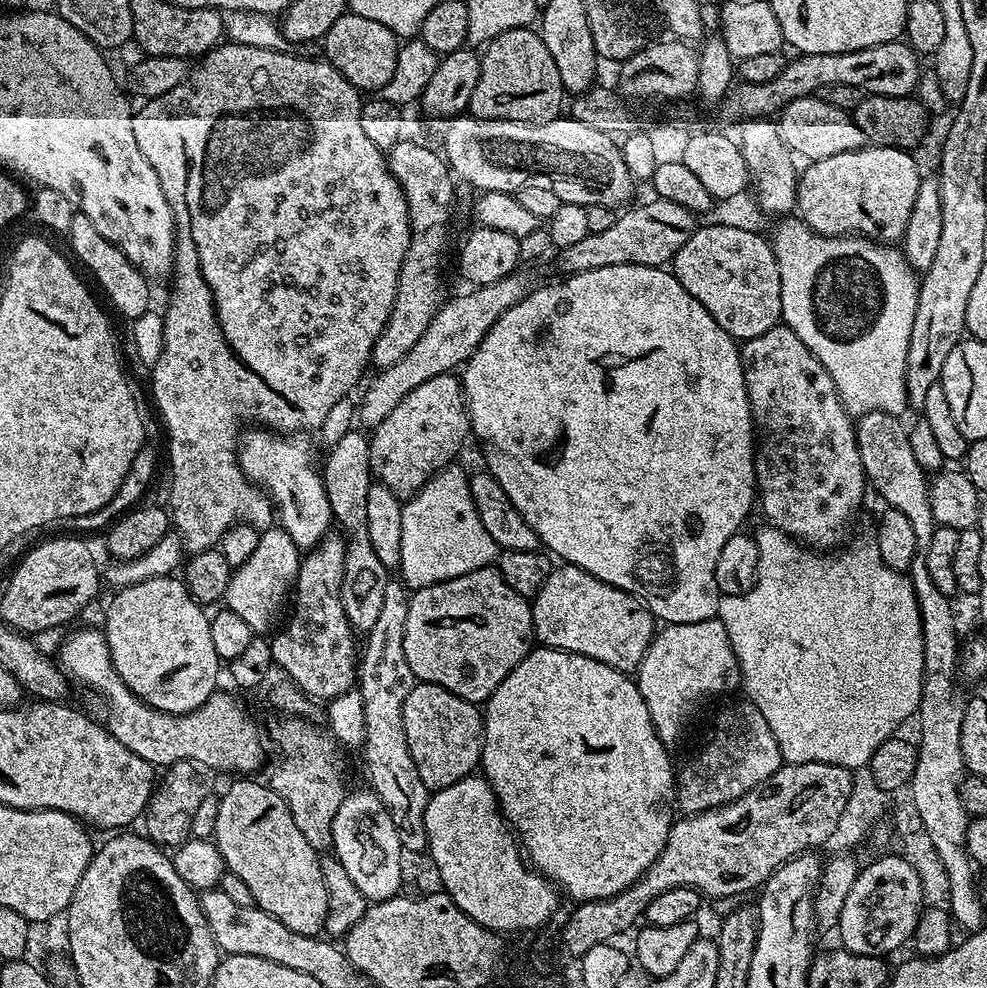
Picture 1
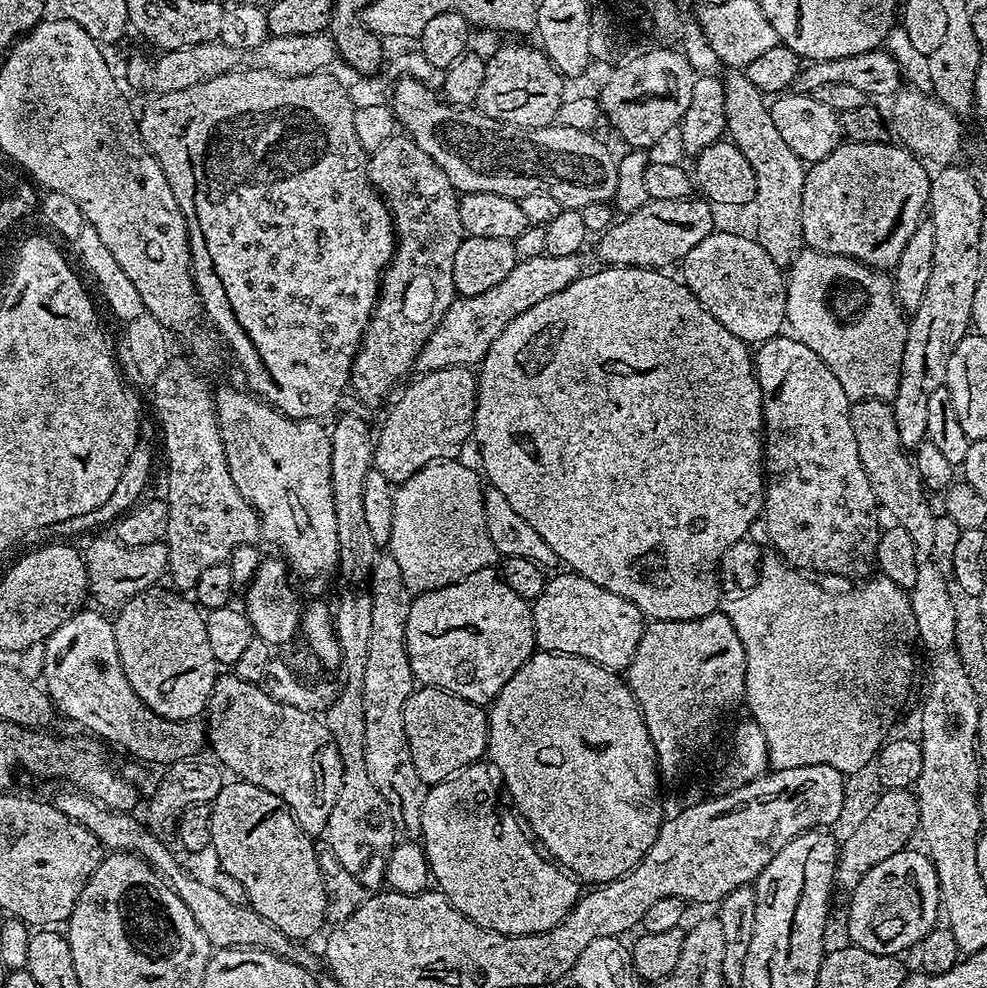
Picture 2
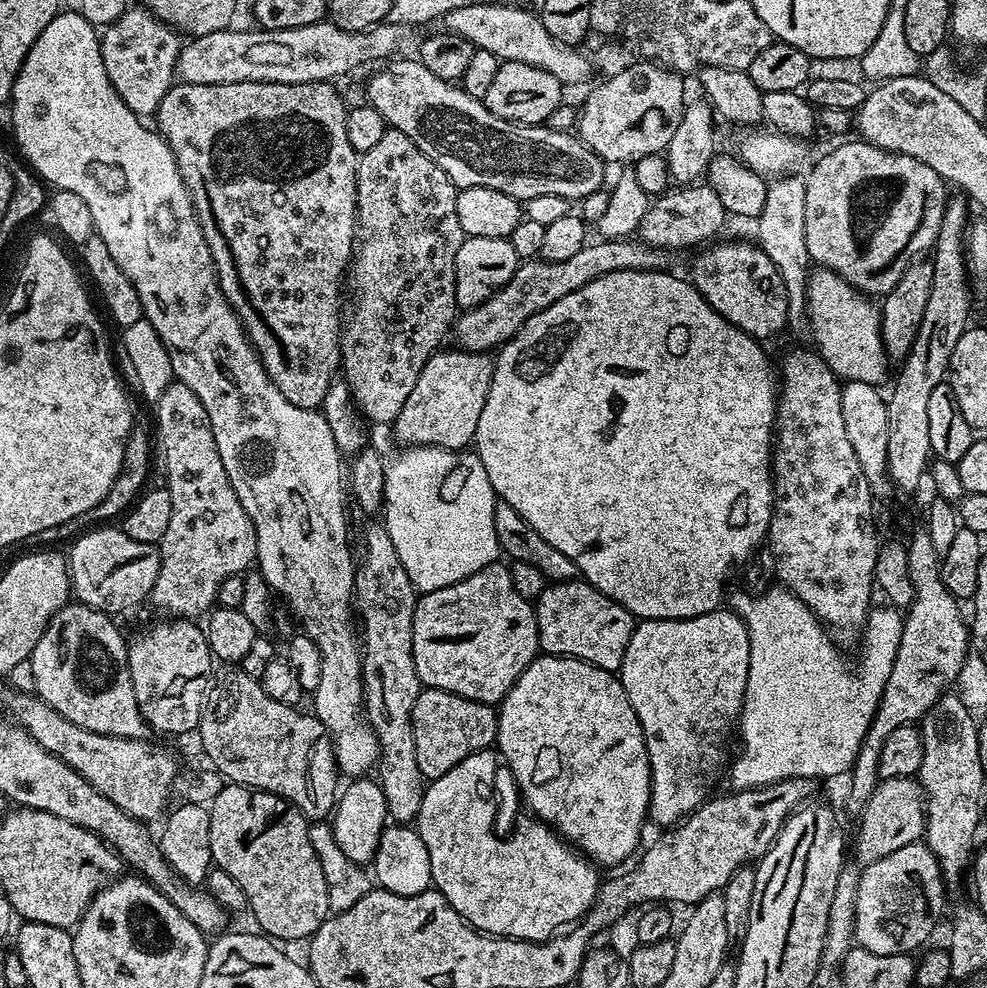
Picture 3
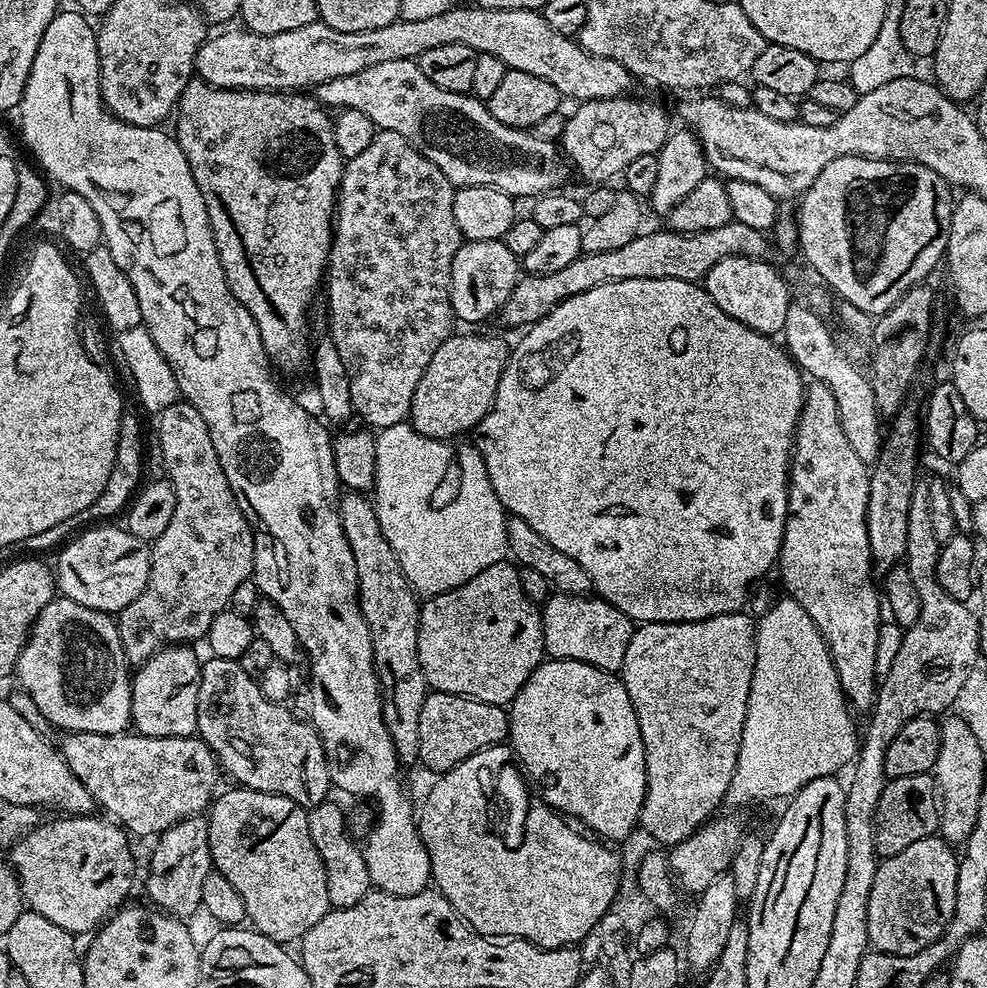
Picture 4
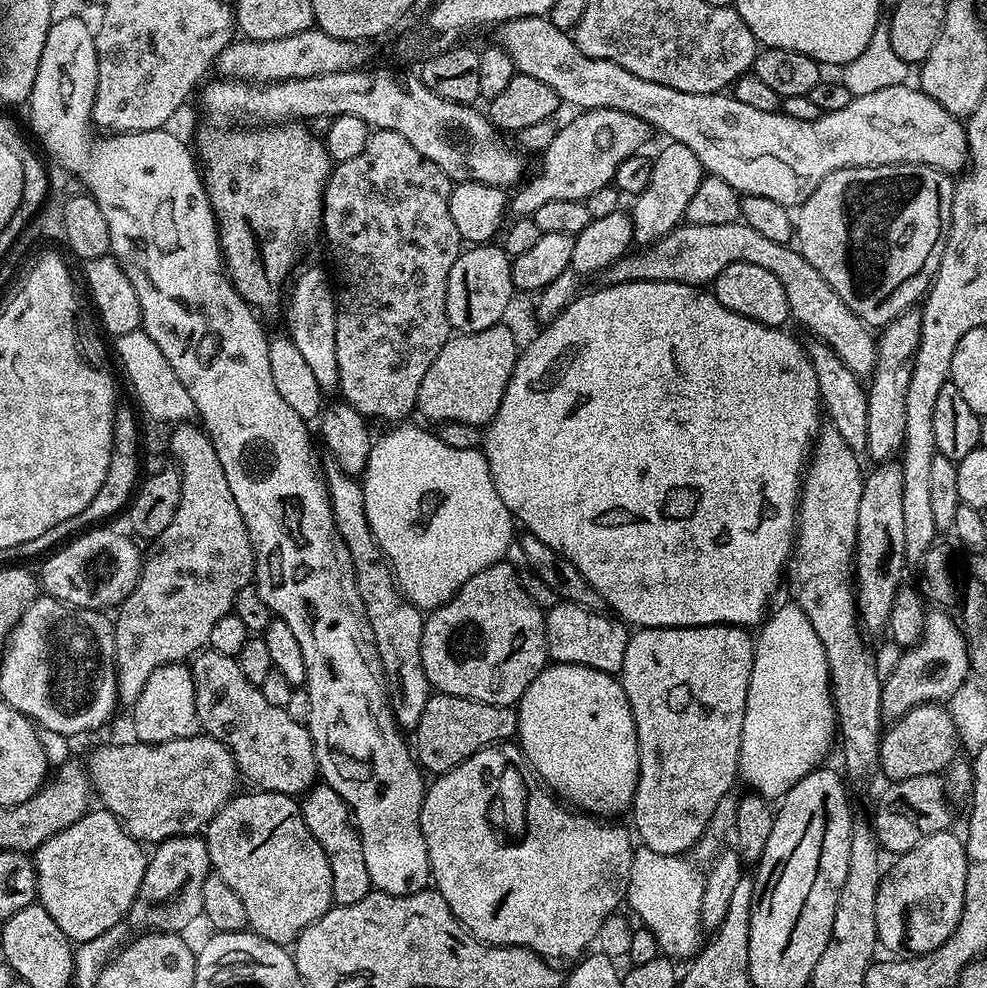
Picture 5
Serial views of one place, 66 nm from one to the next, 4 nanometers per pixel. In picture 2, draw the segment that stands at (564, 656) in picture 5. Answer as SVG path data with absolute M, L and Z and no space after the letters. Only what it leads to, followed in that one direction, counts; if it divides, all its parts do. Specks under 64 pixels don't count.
M571 570L549 578L542 594L538 594L531 605L539 651L586 658L603 668L626 670L644 633L646 617L634 602L610 594L610 590L598 586L598 582L590 582L590 578Z

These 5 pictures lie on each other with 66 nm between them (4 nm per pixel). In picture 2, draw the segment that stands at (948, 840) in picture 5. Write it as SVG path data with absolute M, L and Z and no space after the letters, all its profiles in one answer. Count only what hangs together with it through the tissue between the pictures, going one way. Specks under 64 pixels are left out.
M905 850L898 854L890 854L890 858L886 858L886 862L878 862L878 866L874 866L869 870L865 876L858 882L858 886L851 889L850 896L852 901L848 904L848 936L855 947L861 948L862 950L870 950L870 954L882 954L883 956L900 956L910 946L914 946L914 942L918 942L921 938L928 935L933 928L937 927L938 924L938 889L936 886L936 871L932 865L931 860L928 859L927 855L923 851L917 850Z

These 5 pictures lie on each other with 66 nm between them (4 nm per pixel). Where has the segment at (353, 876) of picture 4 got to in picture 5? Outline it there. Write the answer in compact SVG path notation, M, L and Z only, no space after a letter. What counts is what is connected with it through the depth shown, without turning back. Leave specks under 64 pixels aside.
M323 782L313 784L304 793L299 806L310 834L314 834L330 862L333 901L337 905L362 902L362 898L366 898L366 894L373 891L373 887L370 870L366 870L366 858L362 858L360 831L356 828L352 809L338 794L338 790Z

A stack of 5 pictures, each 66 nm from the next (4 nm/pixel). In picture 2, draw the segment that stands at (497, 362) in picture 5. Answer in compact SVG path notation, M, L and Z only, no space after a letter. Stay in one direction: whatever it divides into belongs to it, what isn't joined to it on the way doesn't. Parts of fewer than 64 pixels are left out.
M471 367L443 368L433 372L425 372L415 377L417 380L401 394L396 405L384 420L384 425L378 428L375 437L376 451L372 453L372 463L375 471L386 474L392 485L404 484L418 470L437 460L455 460L461 455L467 440L473 439L474 418L476 417L476 389L478 376Z

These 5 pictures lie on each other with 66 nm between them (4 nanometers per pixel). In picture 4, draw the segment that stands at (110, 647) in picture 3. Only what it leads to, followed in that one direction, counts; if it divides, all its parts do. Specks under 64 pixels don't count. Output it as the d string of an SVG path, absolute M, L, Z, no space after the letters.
M51 600L32 624L28 641L20 649L14 676L32 695L33 706L54 727L64 728L65 733L93 732L114 736L123 733L131 725L133 673L124 653L122 638L116 629L116 620L107 612L90 610L90 606L78 606L78 602L73 600Z

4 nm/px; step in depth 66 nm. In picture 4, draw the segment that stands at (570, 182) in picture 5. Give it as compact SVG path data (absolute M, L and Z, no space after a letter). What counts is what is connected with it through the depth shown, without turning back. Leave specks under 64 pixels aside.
M625 94L605 100L586 100L575 105L572 116L564 121L562 151L592 186L600 186L611 176L619 177L634 158L642 154L655 154L666 142L670 134L668 116L656 104L648 100L631 100Z

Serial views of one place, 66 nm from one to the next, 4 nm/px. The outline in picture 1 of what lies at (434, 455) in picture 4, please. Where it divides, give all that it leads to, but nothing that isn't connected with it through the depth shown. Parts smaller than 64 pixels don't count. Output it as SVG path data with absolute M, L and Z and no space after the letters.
M449 466L446 468L441 468L431 480L427 480L424 483L424 487L416 493L415 496L411 497L402 507L402 554L400 555L400 566L398 569L399 575L402 574L403 583L407 585L409 589L415 590L418 588L425 588L431 584L437 584L443 580L449 580L455 576L461 576L462 574L470 574L474 570L479 568L489 567L497 559L498 549L494 538L490 538L490 534L486 534L486 526L482 526L482 518L478 514L478 510L474 506L472 501L472 494L470 492L470 486L468 481L470 479L469 473L463 472L462 469L456 468L457 466Z

